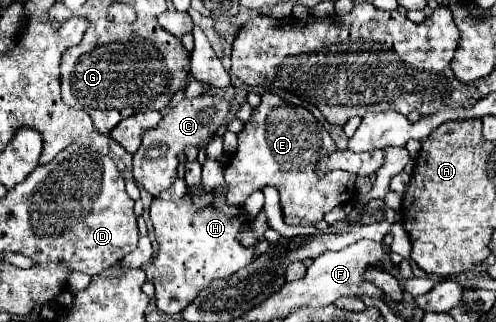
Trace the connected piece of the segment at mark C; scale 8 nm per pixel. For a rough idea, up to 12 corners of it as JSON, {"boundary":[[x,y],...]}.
{"boundary":[[220,95],[184,97],[134,153],[134,179],[158,197],[180,155],[206,149],[232,113]]}

